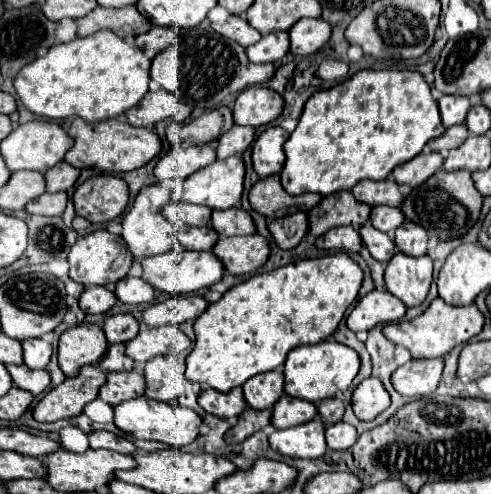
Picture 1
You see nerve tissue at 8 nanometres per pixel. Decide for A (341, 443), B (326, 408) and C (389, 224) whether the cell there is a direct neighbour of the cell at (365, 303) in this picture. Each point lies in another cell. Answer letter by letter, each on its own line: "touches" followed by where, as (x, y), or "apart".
A: apart
B: apart
C: apart

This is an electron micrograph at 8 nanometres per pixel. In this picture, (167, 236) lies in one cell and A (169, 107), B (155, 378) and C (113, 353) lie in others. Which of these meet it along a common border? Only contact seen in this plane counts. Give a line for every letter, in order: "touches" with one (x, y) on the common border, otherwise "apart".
A: apart
B: apart
C: apart

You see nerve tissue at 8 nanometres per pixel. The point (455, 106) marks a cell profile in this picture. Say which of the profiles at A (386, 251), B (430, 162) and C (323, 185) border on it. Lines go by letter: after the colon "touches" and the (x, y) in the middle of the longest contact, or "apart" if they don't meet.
A: apart
B: apart
C: touches (440, 115)

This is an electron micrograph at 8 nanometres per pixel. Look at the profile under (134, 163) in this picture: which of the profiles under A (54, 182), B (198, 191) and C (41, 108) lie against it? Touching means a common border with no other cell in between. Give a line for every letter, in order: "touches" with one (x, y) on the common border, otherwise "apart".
A: touches (72, 165)
B: apart
C: touches (96, 121)

